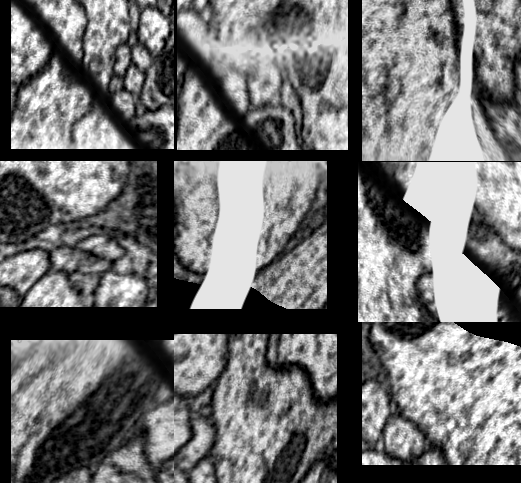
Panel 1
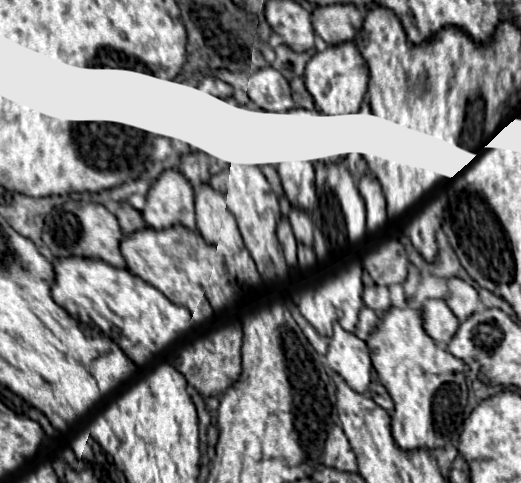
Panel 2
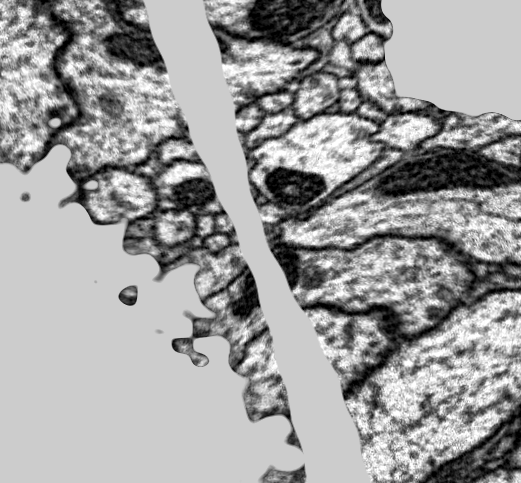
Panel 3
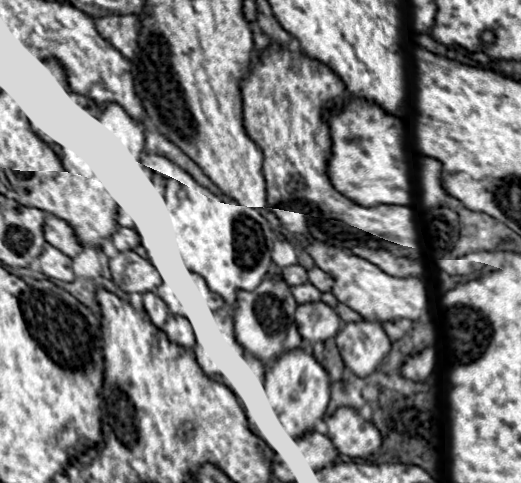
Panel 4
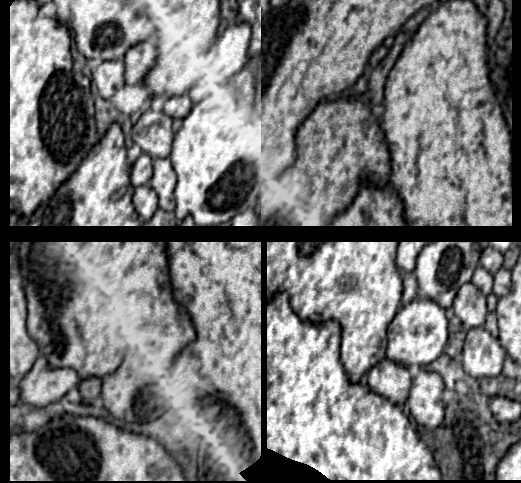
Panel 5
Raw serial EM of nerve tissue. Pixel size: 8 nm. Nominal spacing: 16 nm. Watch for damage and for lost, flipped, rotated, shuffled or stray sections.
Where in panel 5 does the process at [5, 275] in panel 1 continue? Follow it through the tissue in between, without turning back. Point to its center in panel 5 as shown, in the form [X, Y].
[39, 386]

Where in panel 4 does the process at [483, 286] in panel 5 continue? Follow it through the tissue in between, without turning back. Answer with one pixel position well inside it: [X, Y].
[304, 292]

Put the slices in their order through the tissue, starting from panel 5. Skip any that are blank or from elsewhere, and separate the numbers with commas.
5, 4, 3, 2, 1

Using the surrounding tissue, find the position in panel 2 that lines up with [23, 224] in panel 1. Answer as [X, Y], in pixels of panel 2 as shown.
[133, 152]

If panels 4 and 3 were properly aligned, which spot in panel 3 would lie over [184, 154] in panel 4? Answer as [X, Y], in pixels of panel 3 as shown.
[369, 179]

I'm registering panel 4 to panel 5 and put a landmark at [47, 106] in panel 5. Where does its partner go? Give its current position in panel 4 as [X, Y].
[40, 332]

